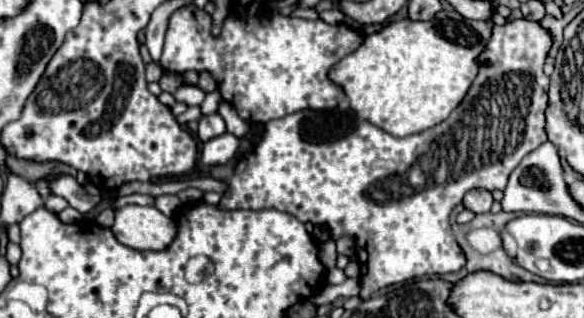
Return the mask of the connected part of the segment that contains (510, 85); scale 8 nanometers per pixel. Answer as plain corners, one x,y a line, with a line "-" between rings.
514,20
508,22
506,26
496,26
492,28
492,40
486,48
486,52
482,54
484,60
490,62
490,66
482,68
480,74
476,76
472,88
468,90
466,98
462,100
462,104
446,118
446,122
424,130
420,134
412,134
406,138
394,138
392,134
384,132
382,128
370,124
370,122
362,122
352,134
340,138
340,140
332,140
332,142
322,142
322,144
310,144
302,138
300,134
300,124
302,118
310,112
310,110
300,110
294,114
288,114
284,118
278,120
270,120
264,126
264,134
258,140
256,148
252,150
252,154
248,154
246,158
236,162
234,174
232,178
226,180
228,188
222,194
222,200
218,202
220,210
266,210
266,208
276,208
288,214
294,214
302,224
310,222
310,224
320,224
328,228
328,234
332,240
338,240
342,236
350,236
354,238
354,248
356,248
356,256
360,262
360,280
362,280
362,292
360,296
366,300
370,298
374,292
378,292
384,286
390,284
398,284
398,282
406,282
410,278
420,278
420,276
444,276
448,272
458,272
462,266
466,266
466,256
462,252
462,248
458,246
458,242
450,240
452,236
452,224
450,224
450,216
452,210
462,202
464,194
474,190
474,188
486,188
486,190
504,190
510,172
522,162
522,158
526,154
530,154
532,150
536,150
544,140
546,140
546,132
544,132
544,110
548,106
548,78
544,76
544,60
548,54
548,48
552,44
552,38
548,36
548,30
544,30
538,22
530,22
530,20

